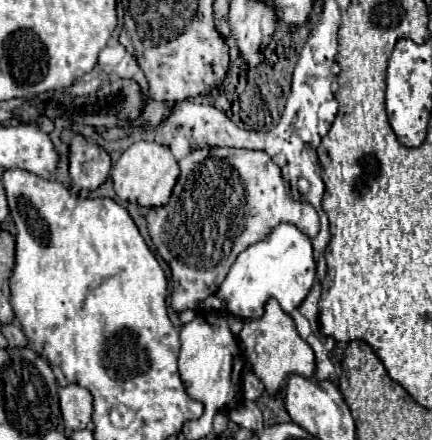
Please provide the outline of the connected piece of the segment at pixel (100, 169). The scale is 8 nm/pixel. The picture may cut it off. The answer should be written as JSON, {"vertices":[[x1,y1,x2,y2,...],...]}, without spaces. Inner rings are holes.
{"vertices":[[70,130,62,132,62,140,70,144,70,176,78,188,92,192,108,180,112,162,104,148,90,144,84,136]]}

